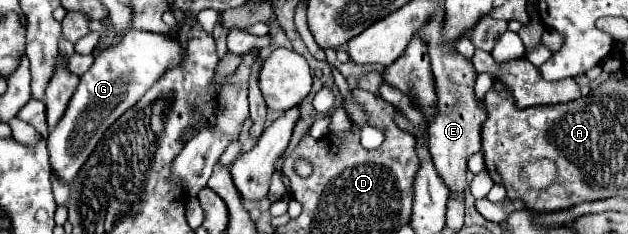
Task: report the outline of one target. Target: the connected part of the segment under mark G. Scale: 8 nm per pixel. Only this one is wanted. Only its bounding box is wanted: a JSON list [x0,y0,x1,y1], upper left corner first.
[47,29,185,183]

